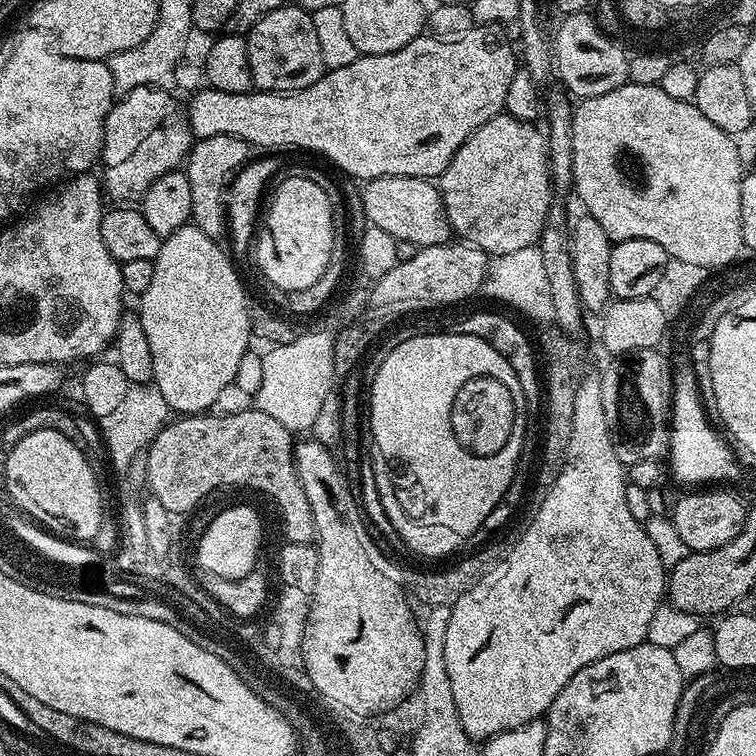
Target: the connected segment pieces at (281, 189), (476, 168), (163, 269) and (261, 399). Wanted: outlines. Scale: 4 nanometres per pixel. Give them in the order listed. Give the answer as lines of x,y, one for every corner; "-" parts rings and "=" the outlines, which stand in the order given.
311,175
286,178
285,181
277,183
275,188
276,193
273,194
272,201
267,201
266,211
263,213
262,223
254,240
254,254
256,252
256,264
260,267
261,274
274,287
281,288
281,293
287,294
303,290
318,281
318,278
322,278
330,262
330,250
334,239
334,230
331,226
332,210
325,190
=
507,114
490,118
454,154
450,166
438,177
440,197
446,206
453,233
463,243
480,248
493,257
511,254
539,241
548,220
548,209
554,203
552,177
548,175
548,142
535,123
519,120
=
188,223
185,228
179,228
174,234
163,237
160,245
160,253
156,255
154,261
154,278
150,282
150,286
146,286
146,290
138,298
138,315
142,322
142,330
146,332
146,342
150,342
150,358
154,358
154,370
152,371
152,379
154,385
161,392
162,397
168,403
169,409
176,414
204,414
209,411
208,408
227,388
231,389
236,383
236,375
238,374
238,366
242,362
244,355
250,351
248,340
253,339
252,324
248,320
249,297
244,297
244,284
240,281
240,276
236,273
236,268
231,264
229,253
219,248
217,241
213,237
202,234
202,230
198,230
193,223
=
320,326
317,327
317,330
297,333
296,338
292,342
271,345
262,354
262,383
252,397
252,406
269,415
270,418
277,419
282,426
286,426
289,432
293,434
311,431
316,417
322,410
322,404
326,396
328,396
330,391
333,391
336,382
336,336
337,331

